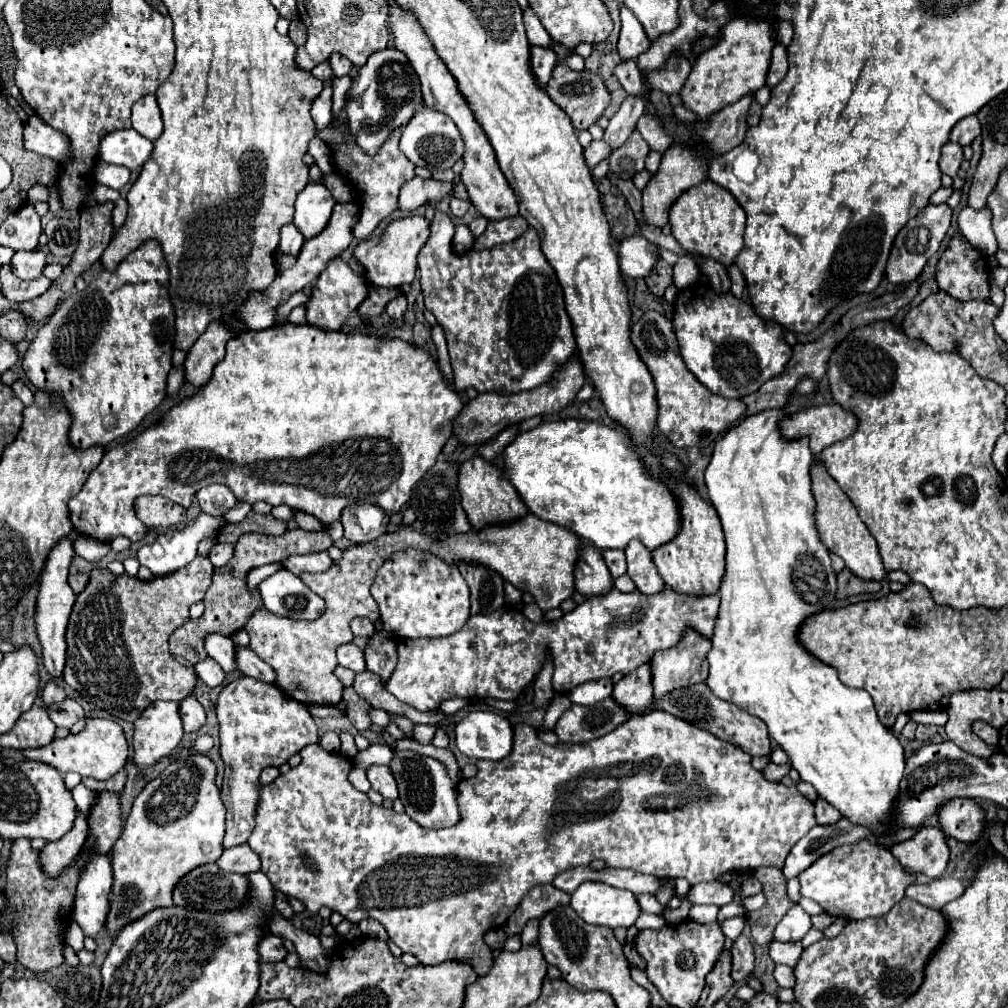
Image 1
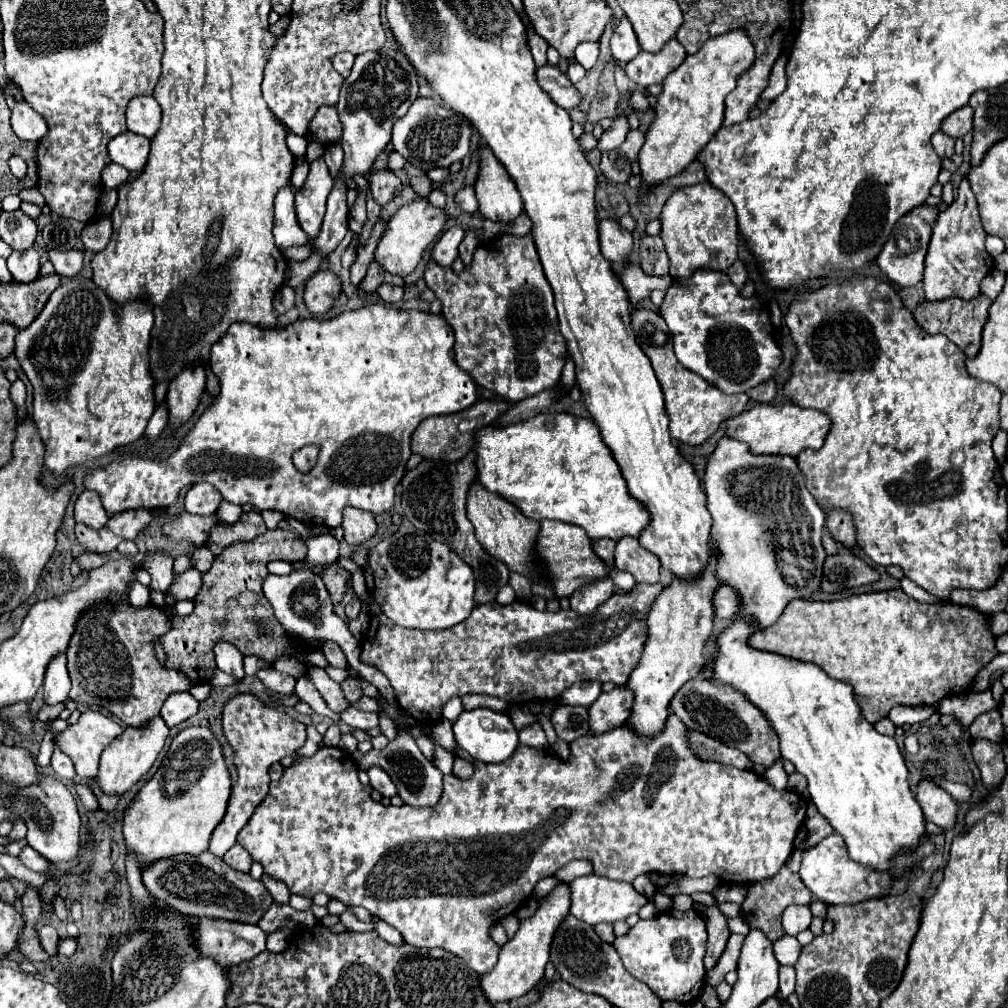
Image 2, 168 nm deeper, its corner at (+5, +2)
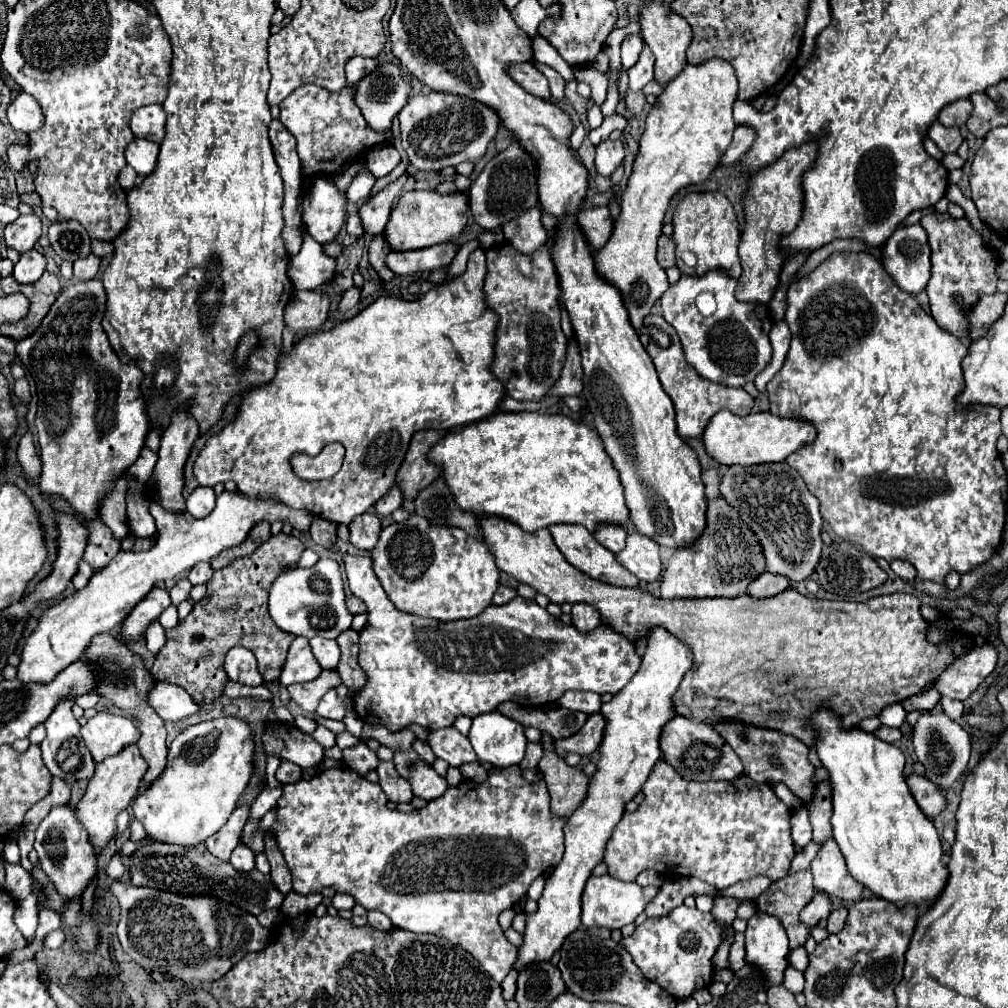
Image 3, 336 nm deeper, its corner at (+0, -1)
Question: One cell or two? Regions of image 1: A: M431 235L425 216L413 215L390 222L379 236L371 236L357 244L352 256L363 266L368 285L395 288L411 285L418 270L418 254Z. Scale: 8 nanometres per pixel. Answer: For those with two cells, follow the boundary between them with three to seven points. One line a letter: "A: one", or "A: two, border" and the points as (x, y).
A: one

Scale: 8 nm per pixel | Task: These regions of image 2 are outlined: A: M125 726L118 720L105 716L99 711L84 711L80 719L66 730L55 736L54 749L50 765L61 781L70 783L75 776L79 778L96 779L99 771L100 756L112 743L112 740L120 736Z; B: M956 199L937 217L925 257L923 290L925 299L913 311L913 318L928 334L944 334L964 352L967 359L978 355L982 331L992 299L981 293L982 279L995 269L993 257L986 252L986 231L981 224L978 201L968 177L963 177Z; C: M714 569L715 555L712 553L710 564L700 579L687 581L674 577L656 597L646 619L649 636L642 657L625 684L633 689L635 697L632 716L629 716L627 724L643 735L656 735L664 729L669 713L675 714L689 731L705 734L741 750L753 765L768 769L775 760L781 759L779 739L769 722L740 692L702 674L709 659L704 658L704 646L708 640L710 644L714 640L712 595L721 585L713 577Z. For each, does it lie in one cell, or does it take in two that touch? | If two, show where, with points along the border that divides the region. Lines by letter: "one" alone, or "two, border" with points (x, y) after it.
A: two, border (54, 743), (72, 762), (77, 775)
B: two, border (980, 293), (970, 299), (956, 296), (934, 301), (924, 299)
C: two, border (701, 674), (691, 677), (672, 696), (668, 704), (669, 712)

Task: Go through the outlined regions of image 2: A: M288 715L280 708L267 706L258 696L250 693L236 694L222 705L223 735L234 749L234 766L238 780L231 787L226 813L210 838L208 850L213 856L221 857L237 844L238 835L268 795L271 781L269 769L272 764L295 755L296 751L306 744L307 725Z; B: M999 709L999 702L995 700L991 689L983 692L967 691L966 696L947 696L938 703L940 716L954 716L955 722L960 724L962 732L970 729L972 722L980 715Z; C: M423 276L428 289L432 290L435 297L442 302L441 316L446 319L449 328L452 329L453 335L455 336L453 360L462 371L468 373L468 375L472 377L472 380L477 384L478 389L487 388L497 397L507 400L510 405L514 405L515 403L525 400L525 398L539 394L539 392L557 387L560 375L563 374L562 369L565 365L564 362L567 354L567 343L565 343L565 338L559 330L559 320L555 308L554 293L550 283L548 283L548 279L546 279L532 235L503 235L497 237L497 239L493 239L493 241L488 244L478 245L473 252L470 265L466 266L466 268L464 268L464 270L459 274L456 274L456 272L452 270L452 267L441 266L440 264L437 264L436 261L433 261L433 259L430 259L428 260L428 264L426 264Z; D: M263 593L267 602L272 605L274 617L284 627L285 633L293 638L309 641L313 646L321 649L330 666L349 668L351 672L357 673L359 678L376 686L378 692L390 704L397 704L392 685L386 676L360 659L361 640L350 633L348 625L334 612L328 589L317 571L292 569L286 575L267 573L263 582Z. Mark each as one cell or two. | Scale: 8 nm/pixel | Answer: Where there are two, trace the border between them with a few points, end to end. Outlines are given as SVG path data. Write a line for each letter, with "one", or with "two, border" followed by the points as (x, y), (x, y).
A: one
B: one
C: one
D: two, border (319, 647), (325, 641), (333, 640), (343, 651), (348, 667)

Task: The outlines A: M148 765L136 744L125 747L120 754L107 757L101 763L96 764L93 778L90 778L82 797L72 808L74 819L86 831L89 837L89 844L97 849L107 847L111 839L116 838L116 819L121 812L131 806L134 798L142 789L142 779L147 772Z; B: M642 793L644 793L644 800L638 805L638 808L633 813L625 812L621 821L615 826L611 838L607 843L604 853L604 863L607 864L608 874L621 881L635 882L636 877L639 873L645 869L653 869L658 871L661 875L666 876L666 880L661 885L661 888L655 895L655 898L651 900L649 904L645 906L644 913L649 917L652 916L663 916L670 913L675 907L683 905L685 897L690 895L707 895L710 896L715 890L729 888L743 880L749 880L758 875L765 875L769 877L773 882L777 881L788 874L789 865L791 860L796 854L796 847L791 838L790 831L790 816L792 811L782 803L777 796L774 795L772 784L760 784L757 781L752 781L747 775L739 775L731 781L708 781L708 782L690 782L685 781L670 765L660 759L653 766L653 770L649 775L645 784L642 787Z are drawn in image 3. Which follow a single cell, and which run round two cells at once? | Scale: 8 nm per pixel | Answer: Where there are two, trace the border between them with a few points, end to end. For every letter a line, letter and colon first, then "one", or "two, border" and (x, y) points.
A: one
B: two, border (666, 878), (673, 878), (678, 875), (693, 876), (710, 884), (715, 889)

